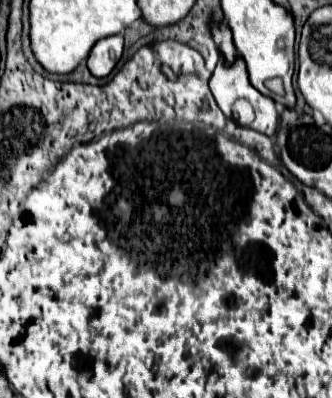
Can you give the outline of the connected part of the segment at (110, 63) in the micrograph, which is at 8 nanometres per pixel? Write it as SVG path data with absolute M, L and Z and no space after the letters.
M116 34L116 36L108 36L102 38L94 44L94 48L90 50L88 56L88 68L96 78L104 78L112 72L112 68L116 66L116 62L122 56L122 48L124 48L124 36Z

